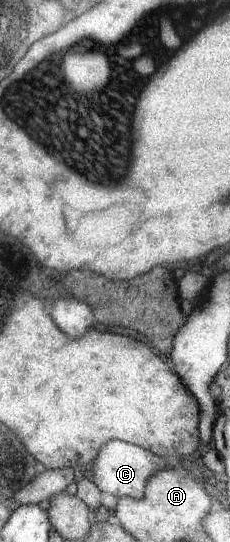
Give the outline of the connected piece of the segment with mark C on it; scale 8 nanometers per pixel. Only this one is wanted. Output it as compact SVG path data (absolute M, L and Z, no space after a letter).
M113 439L101 447L94 463L91 464L93 469L92 481L102 492L109 492L109 494L113 494L117 498L128 496L140 499L144 497L145 485L148 484L149 477L161 469L172 469L173 461L175 460L165 460L165 458L153 454L140 446Z

